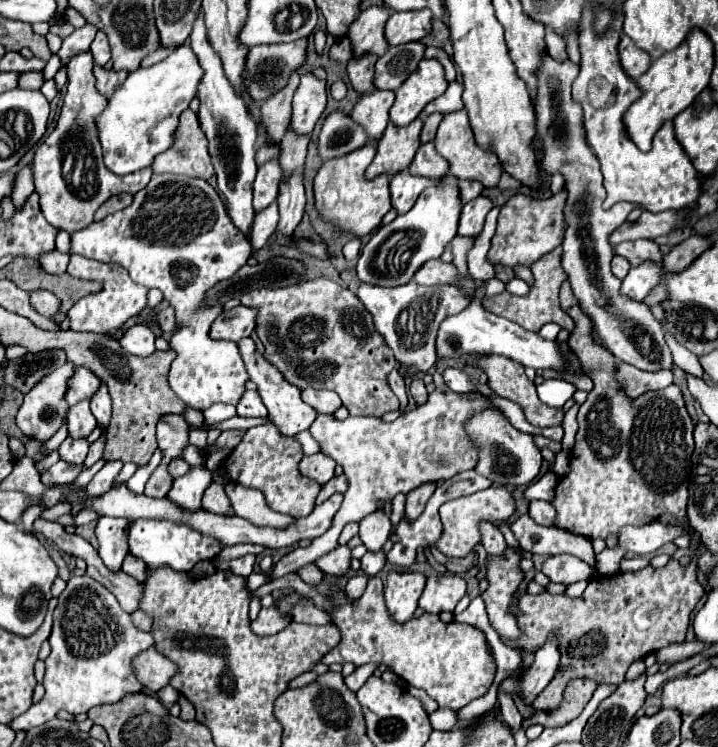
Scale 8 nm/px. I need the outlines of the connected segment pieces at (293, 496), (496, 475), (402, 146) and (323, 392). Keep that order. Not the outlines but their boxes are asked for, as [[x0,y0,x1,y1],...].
[[219,423,321,519],[463,407,543,487],[365,117,423,179],[301,389,341,414]]

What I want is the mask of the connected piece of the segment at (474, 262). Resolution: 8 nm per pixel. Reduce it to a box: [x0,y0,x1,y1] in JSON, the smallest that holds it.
[467,207,501,281]

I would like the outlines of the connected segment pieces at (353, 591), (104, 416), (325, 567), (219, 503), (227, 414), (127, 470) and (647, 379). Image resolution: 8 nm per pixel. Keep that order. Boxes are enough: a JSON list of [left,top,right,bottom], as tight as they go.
[[347,573,369,599],[91,381,111,429],[317,545,351,577],[203,483,233,515],[203,403,237,427],[112,462,138,487],[617,363,673,397]]

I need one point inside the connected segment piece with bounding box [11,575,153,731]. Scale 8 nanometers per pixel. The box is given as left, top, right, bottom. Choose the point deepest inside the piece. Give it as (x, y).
(93, 640)

